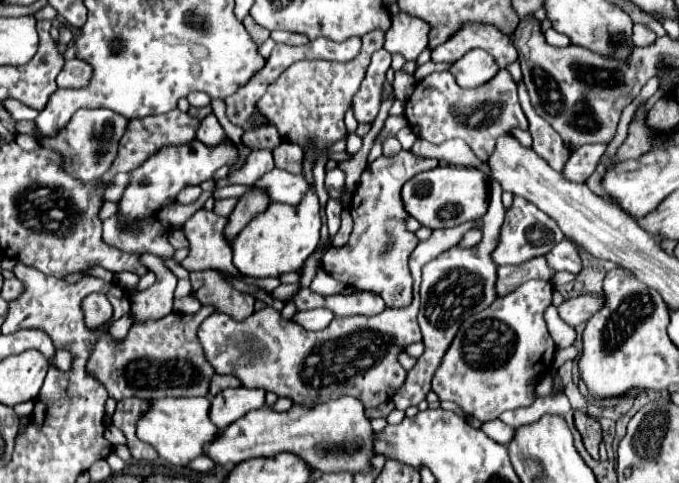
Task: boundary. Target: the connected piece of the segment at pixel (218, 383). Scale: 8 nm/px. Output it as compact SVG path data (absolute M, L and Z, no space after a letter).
M213 374L211 382L209 382L209 398L213 398L217 392L221 392L223 388L229 386L241 386L241 382L233 376L221 376L221 374Z

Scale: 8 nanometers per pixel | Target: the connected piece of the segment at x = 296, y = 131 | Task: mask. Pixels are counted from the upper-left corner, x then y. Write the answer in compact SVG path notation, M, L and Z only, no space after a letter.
M375 30L363 36L363 48L359 56L349 62L331 62L331 60L301 60L291 64L265 92L257 102L259 110L269 118L269 122L279 130L279 136L291 142L313 140L319 148L327 148L333 142L341 140L347 130L343 116L351 106L353 94L359 90L359 84L365 76L365 70L371 62L373 52L383 48L384 32Z

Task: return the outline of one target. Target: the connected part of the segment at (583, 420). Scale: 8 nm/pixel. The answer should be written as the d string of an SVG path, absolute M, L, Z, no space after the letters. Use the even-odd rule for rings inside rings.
M580 411L574 412L574 424L576 429L579 431L583 444L587 448L587 452L593 456L593 458L599 458L599 442L601 442L601 426L597 420L593 420L591 416L585 416ZM589 448L595 448L593 452Z

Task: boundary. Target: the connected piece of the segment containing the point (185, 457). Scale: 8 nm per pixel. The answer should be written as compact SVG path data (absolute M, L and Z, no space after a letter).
M165 398L165 400L153 400L153 408L141 416L141 420L137 422L137 436L143 442L149 442L151 446L155 446L155 450L159 452L159 456L175 466L187 466L193 458L203 456L205 454L205 446L211 444L217 436L219 436L219 428L211 422L209 418L209 406L211 400L209 398Z

